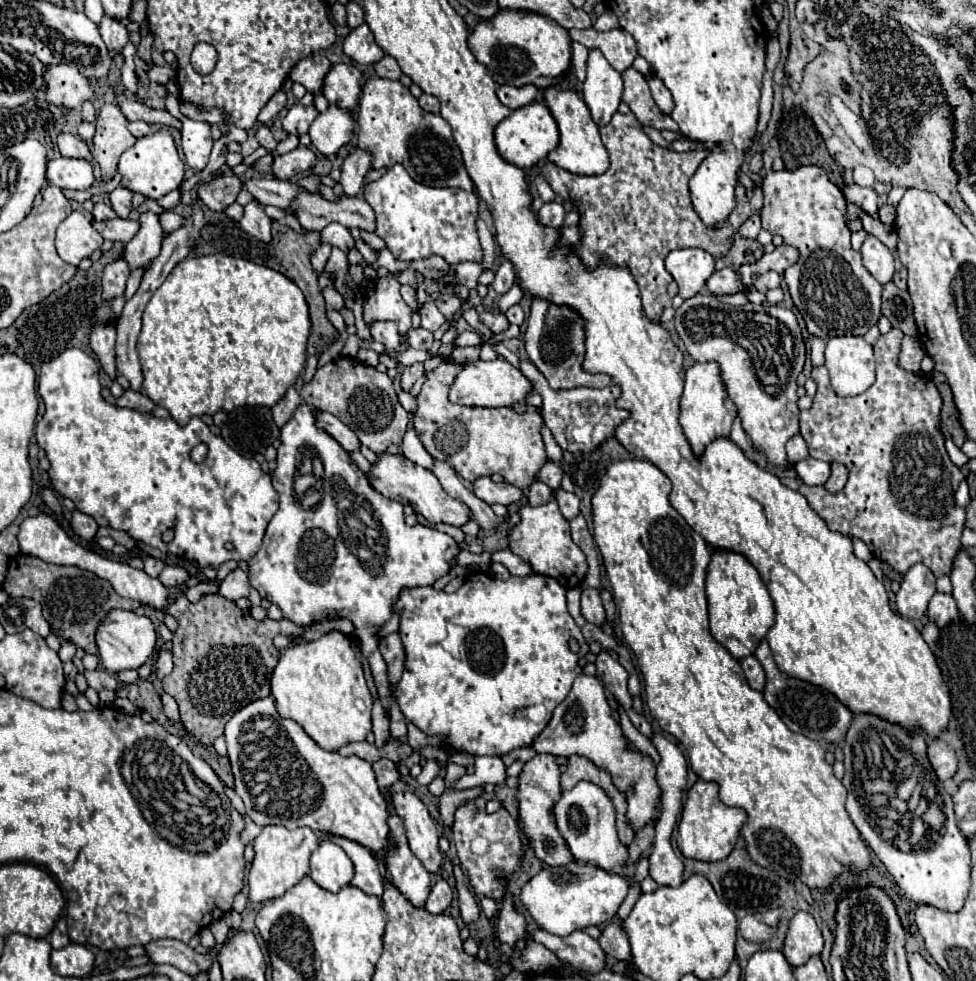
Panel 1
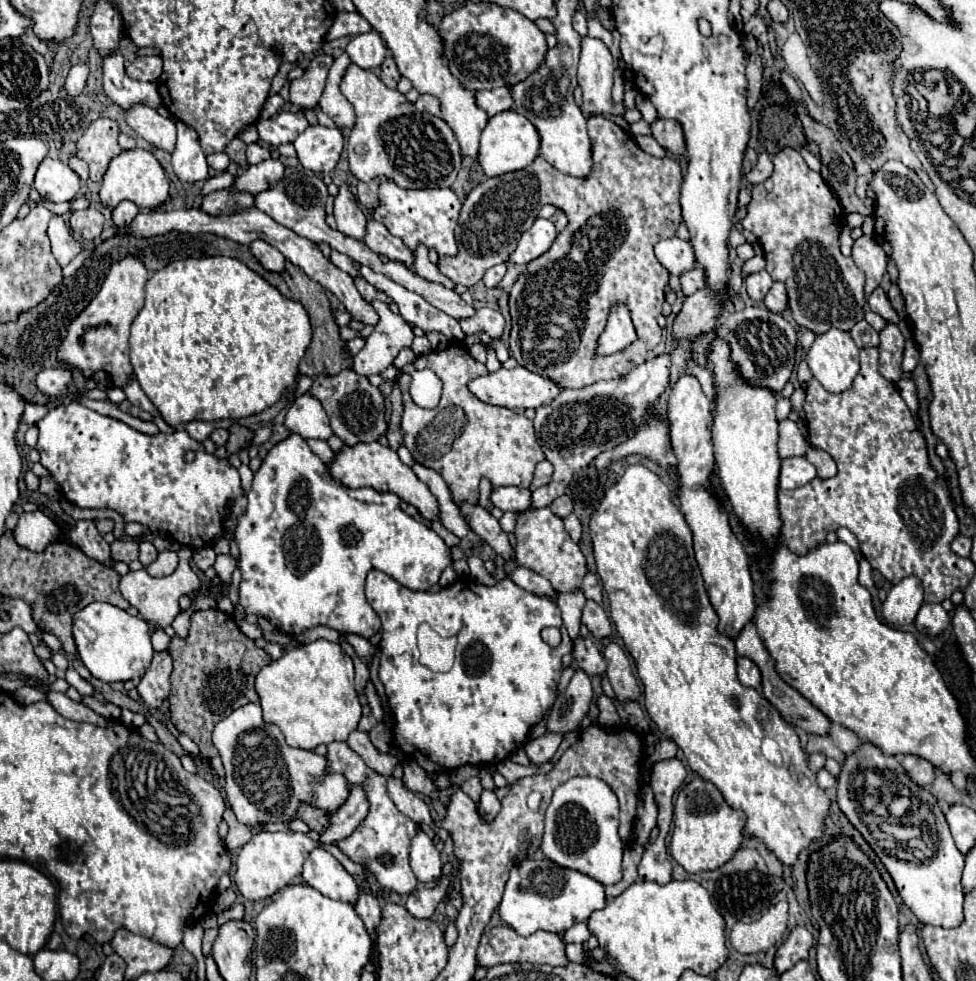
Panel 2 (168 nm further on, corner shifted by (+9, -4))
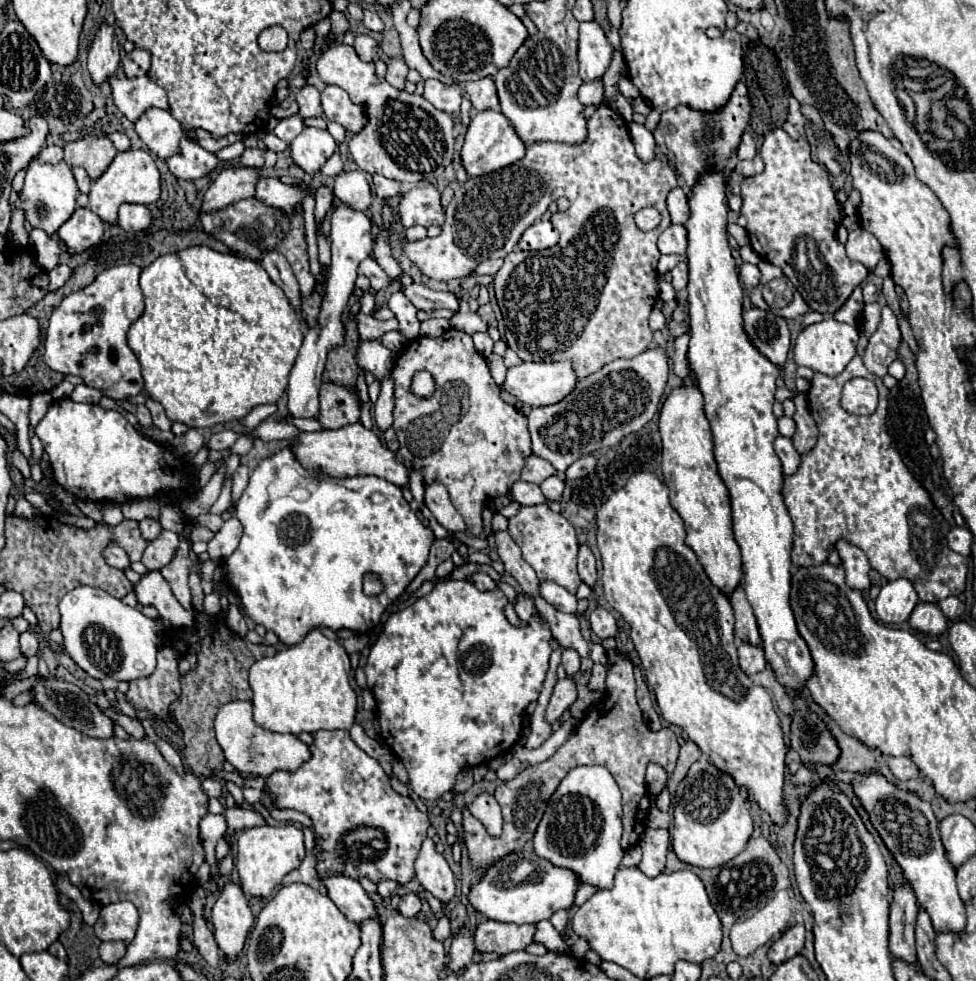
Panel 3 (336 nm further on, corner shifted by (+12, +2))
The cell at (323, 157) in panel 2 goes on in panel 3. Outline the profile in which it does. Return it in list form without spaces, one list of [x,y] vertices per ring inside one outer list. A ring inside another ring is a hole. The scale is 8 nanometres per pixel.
[[[306,127],[290,143],[294,163],[302,167],[306,173],[316,173],[336,149],[338,145],[326,129],[314,129],[314,127]]]

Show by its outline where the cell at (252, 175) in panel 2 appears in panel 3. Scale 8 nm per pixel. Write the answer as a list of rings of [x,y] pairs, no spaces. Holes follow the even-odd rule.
[[[236,165],[224,169],[210,185],[210,189],[204,193],[202,211],[218,211],[240,199],[254,197],[254,185],[258,177],[258,169],[254,167]]]

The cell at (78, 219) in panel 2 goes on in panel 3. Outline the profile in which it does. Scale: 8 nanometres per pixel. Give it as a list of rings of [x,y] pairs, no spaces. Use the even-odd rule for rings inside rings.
[[[78,207],[74,215],[58,229],[58,235],[70,253],[80,253],[96,245],[102,239],[102,233],[104,233],[102,219],[88,207]]]

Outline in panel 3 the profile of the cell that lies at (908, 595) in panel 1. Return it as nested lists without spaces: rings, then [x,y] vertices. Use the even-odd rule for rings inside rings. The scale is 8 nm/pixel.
[[[902,577],[902,579],[886,583],[880,589],[880,593],[876,597],[876,613],[878,613],[880,621],[898,625],[910,617],[916,603],[918,603],[918,593],[916,593],[912,581]]]

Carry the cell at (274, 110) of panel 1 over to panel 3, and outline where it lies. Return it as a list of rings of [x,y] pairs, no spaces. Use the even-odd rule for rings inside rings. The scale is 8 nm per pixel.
[[[281,26],[265,29],[258,36],[259,47],[266,52],[281,52],[287,47],[288,34]]]

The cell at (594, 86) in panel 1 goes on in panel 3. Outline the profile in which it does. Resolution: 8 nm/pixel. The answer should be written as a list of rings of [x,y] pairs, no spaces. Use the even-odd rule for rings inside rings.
[[[580,23],[578,39],[578,61],[582,81],[598,81],[610,67],[612,45],[608,43],[604,29],[596,23]]]

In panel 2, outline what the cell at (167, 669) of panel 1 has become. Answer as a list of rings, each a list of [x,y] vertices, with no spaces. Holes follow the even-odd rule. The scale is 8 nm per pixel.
[[[155,627],[153,635],[151,635],[151,641],[153,641],[155,651],[165,651],[167,645],[169,645],[169,641],[171,641],[171,637],[161,627]]]

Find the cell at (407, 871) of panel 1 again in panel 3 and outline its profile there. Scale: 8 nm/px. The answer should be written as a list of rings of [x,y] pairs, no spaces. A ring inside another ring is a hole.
[[[318,731],[312,733],[314,743],[310,745],[312,757],[302,763],[296,773],[276,771],[266,779],[268,791],[276,795],[278,809],[294,809],[306,813],[316,831],[316,853],[318,853],[318,875],[348,875],[348,877],[368,877],[378,883],[380,879],[392,879],[398,885],[406,885],[414,877],[414,859],[420,851],[422,841],[426,839],[426,831],[430,827],[430,819],[426,813],[420,813],[416,803],[410,797],[398,795],[384,769],[368,757],[348,735],[348,731]]]

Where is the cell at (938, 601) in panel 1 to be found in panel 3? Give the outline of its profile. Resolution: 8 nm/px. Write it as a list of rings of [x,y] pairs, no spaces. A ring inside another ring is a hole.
[[[918,603],[910,615],[910,627],[928,635],[940,635],[948,625],[948,619],[934,603]]]

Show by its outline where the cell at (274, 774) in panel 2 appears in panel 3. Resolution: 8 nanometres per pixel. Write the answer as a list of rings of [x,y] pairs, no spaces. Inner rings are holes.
[[[232,701],[220,707],[216,721],[214,721],[214,729],[216,729],[216,739],[224,751],[224,757],[230,765],[236,767],[236,771],[244,777],[256,775],[256,777],[270,777],[270,773],[278,771],[278,769],[286,769],[290,773],[294,773],[294,769],[298,769],[302,763],[306,763],[310,759],[310,749],[308,745],[304,745],[296,735],[280,735],[268,729],[262,729],[260,725],[254,723],[252,719],[252,703],[250,701]]]

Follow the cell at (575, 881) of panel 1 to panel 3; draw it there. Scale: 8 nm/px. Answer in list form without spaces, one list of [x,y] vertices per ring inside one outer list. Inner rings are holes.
[[[516,851],[504,857],[504,861],[494,863],[480,881],[470,891],[470,901],[478,911],[482,911],[492,921],[502,923],[538,923],[550,919],[558,909],[572,909],[574,897],[580,887],[580,879],[570,869],[552,865],[546,859],[540,859],[534,851]]]

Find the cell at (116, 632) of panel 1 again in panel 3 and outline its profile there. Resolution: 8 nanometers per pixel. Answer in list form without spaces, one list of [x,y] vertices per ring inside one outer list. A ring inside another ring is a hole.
[[[76,587],[64,595],[60,601],[60,631],[64,635],[66,653],[74,659],[74,663],[84,669],[94,679],[114,679],[114,681],[132,681],[146,677],[156,667],[156,653],[160,647],[160,629],[152,619],[148,619],[138,609],[128,607],[120,599],[112,597],[110,593],[94,587]]]

